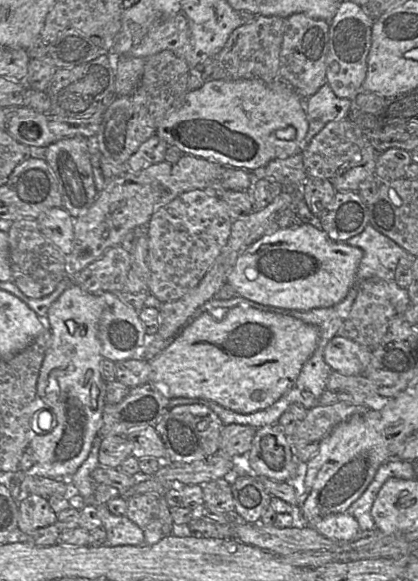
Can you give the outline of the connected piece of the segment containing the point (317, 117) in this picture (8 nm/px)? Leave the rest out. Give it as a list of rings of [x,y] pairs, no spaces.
[[[325,83],[314,95],[303,98],[309,128],[304,138],[305,143],[319,133],[327,123],[348,118],[353,100],[339,98],[329,83]]]

